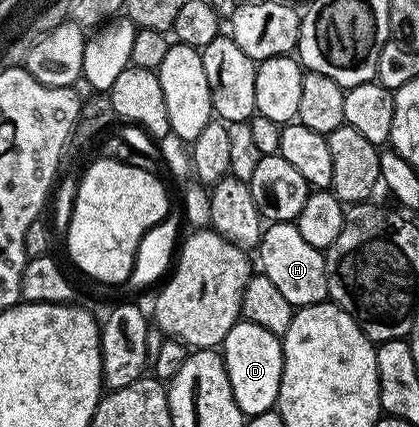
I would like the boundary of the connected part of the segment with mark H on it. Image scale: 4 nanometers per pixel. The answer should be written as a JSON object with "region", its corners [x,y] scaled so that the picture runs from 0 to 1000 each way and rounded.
{"region":[[[656,518],[637,525],[625,557],[611,576],[616,611],[625,618],[623,646],[649,653],[649,665],[668,679],[668,691],[704,719],[759,714],[785,698],[778,651],[778,607],[771,585],[745,578],[716,553],[709,525],[699,518]]]}

